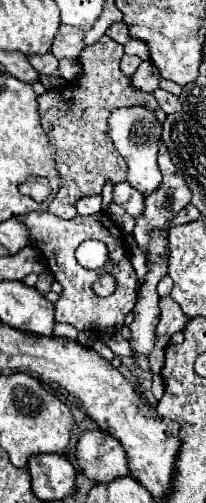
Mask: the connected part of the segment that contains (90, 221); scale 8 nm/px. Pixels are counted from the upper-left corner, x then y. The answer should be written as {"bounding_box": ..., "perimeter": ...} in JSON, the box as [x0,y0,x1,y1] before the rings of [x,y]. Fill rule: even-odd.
{"bounding_box":[19,212,137,334],"perimeter":[[[29,212],[25,216],[19,216],[19,220],[25,222],[29,228],[29,240],[35,248],[47,256],[47,268],[53,272],[55,280],[61,284],[61,294],[59,300],[53,304],[55,306],[55,320],[65,322],[75,326],[77,330],[91,330],[97,334],[103,334],[109,328],[121,326],[125,316],[133,310],[135,300],[137,300],[137,274],[129,262],[129,256],[125,252],[123,244],[123,232],[111,222],[103,212],[97,212],[93,216],[75,216],[73,220],[61,220],[49,212]],[[85,240],[101,240],[107,244],[109,250],[109,262],[105,264],[105,270],[111,272],[117,278],[117,290],[113,296],[99,298],[93,294],[91,284],[95,282],[95,272],[85,270],[79,266],[75,260],[75,248],[85,242]]]}

